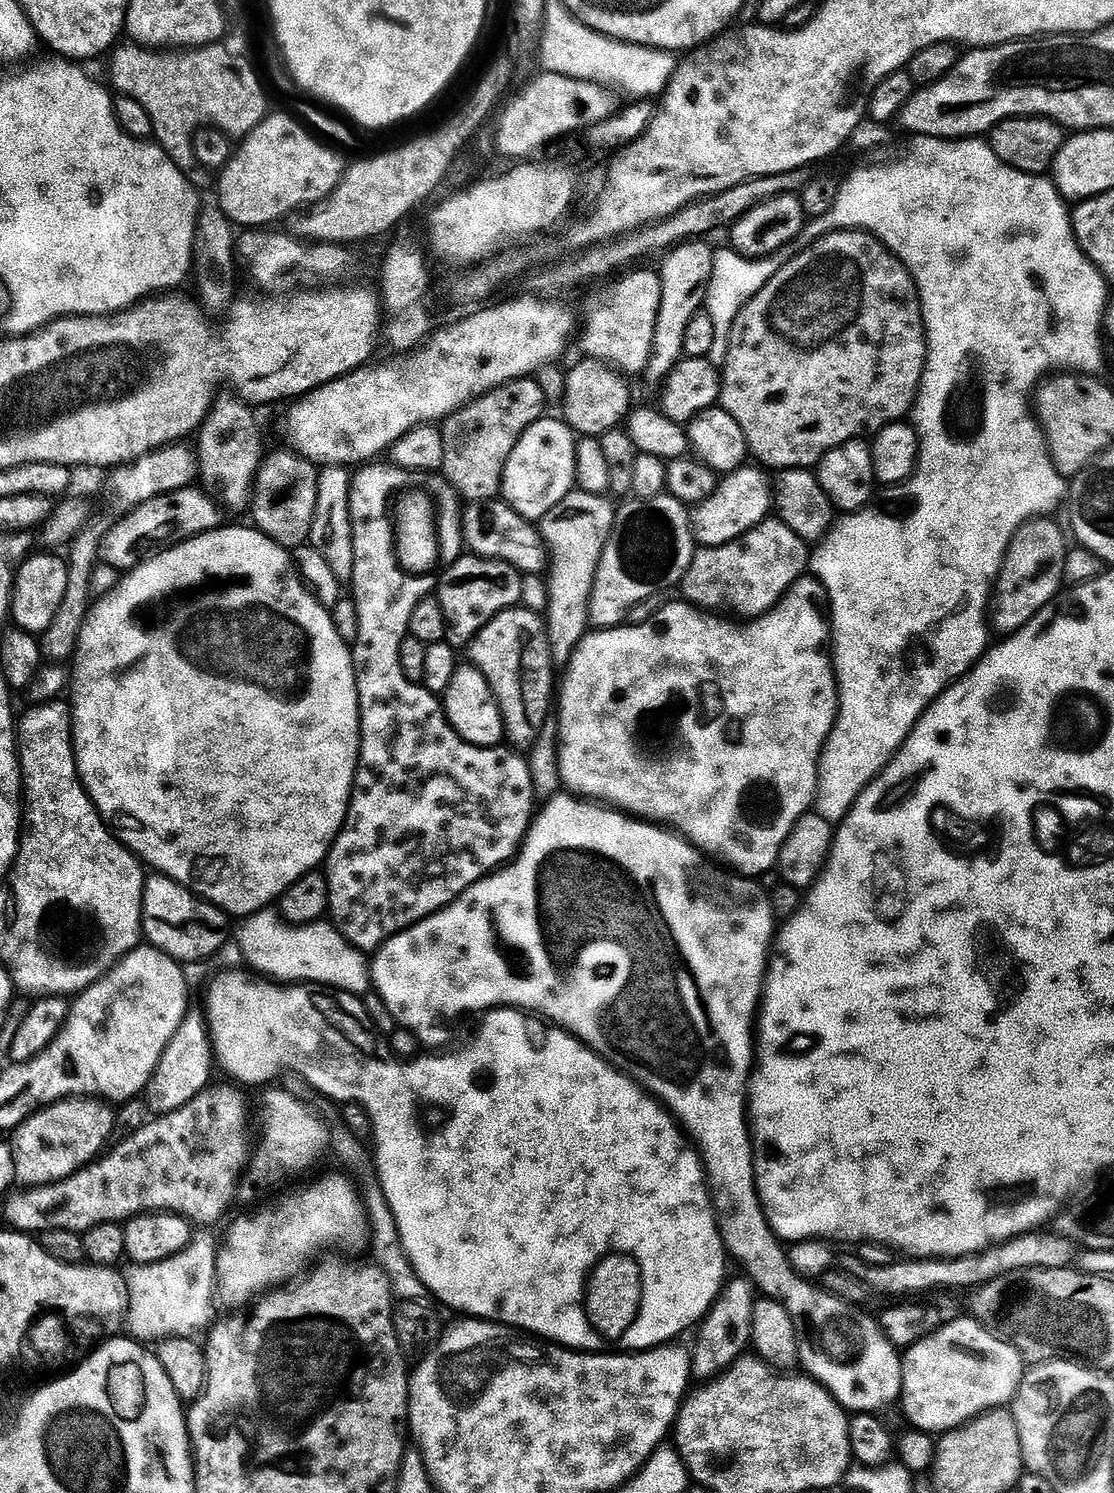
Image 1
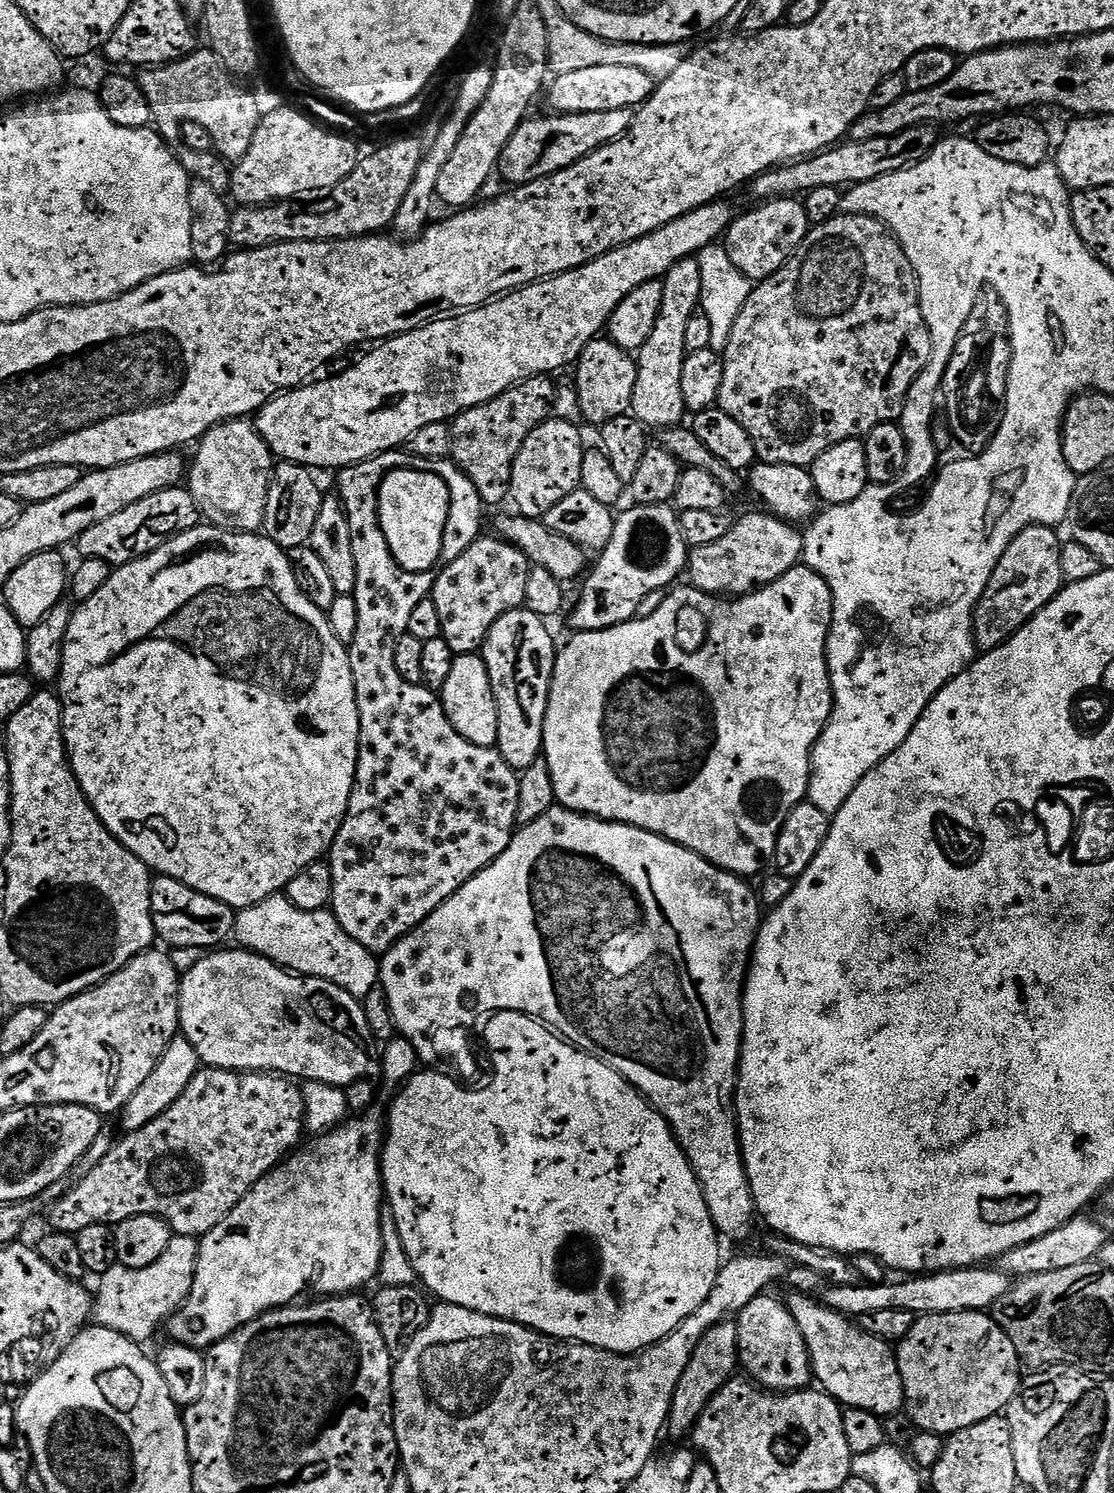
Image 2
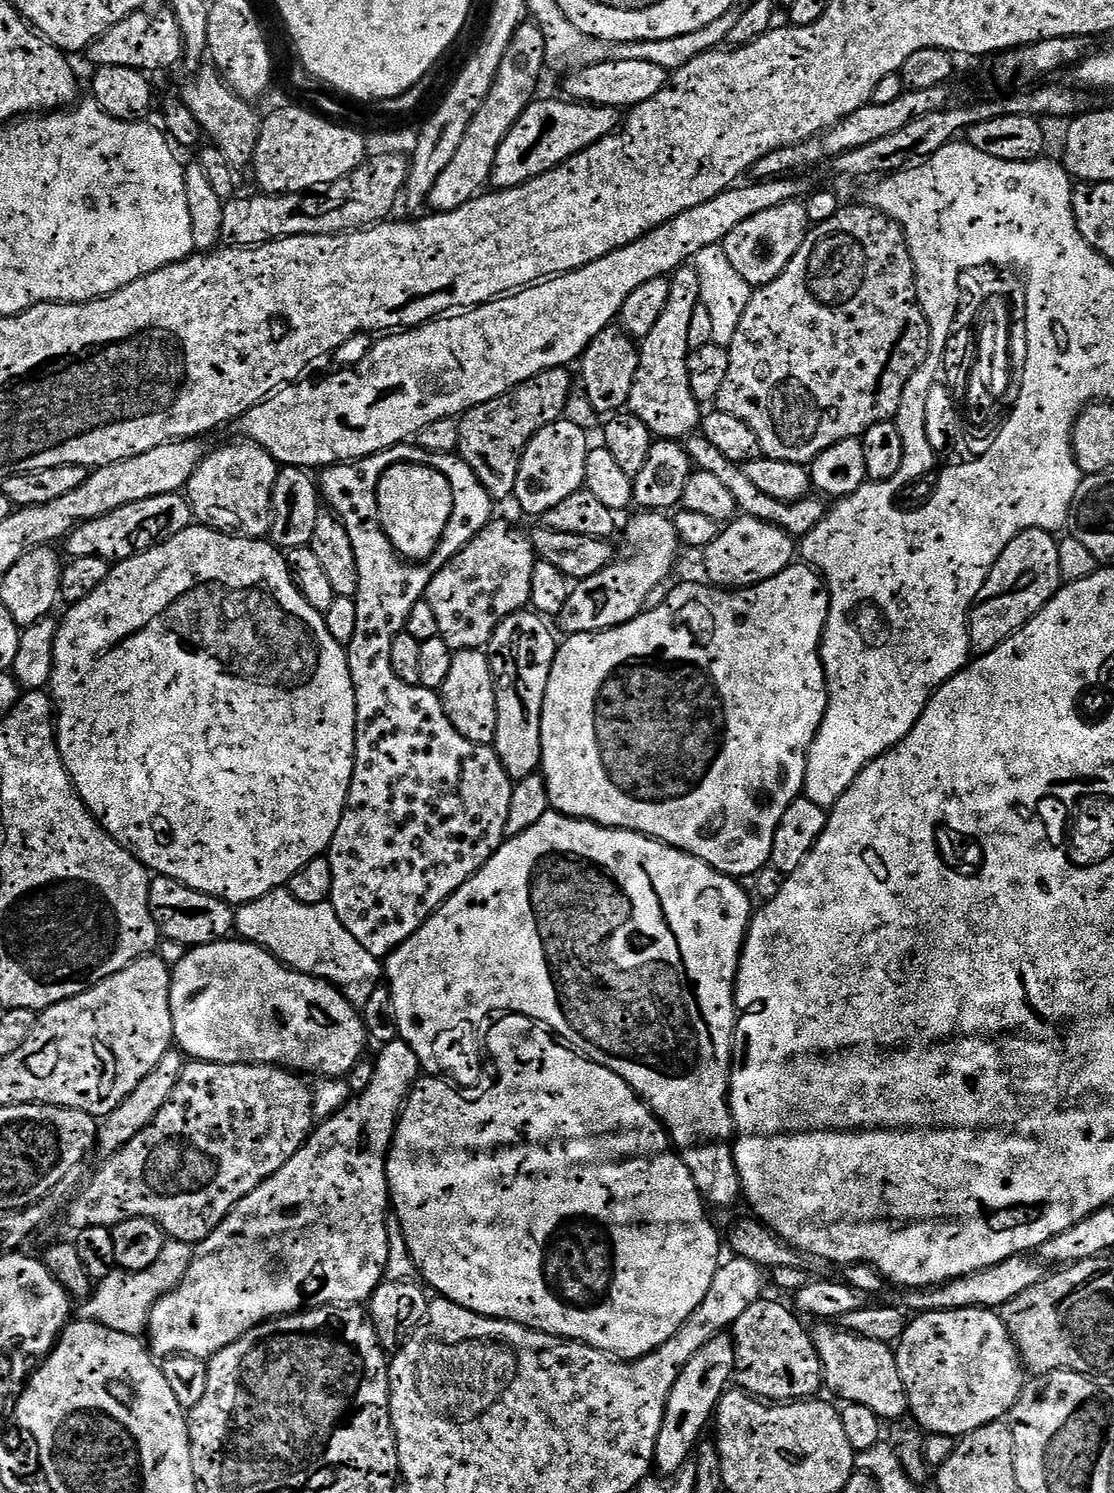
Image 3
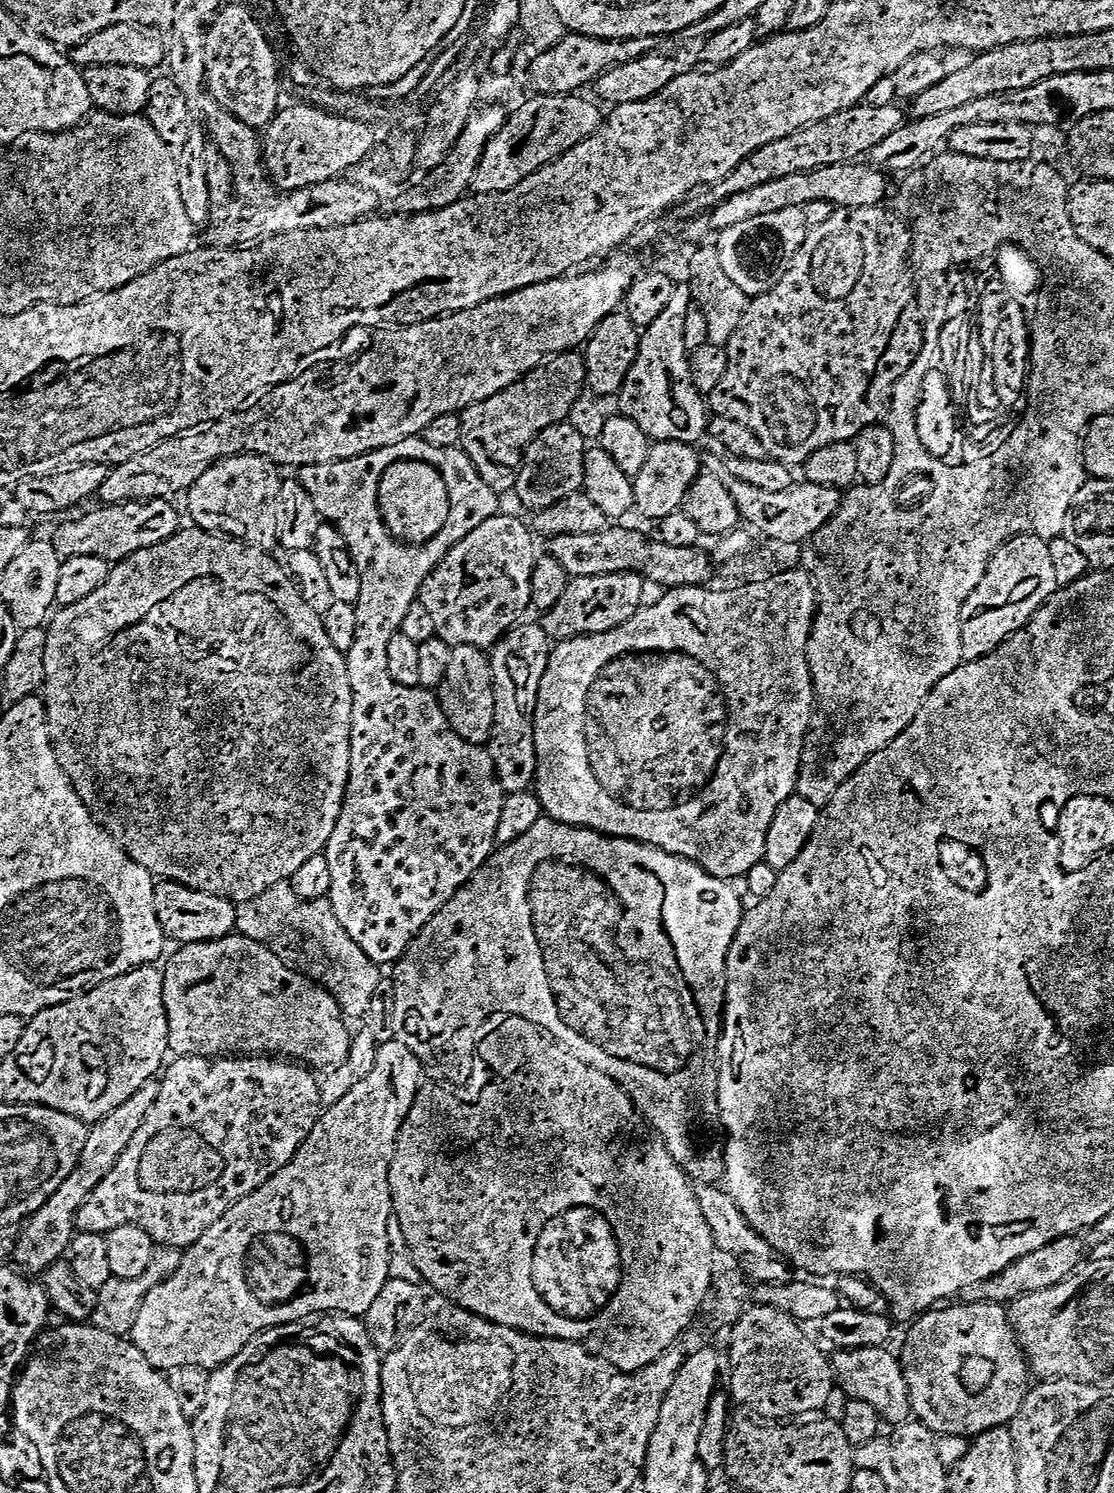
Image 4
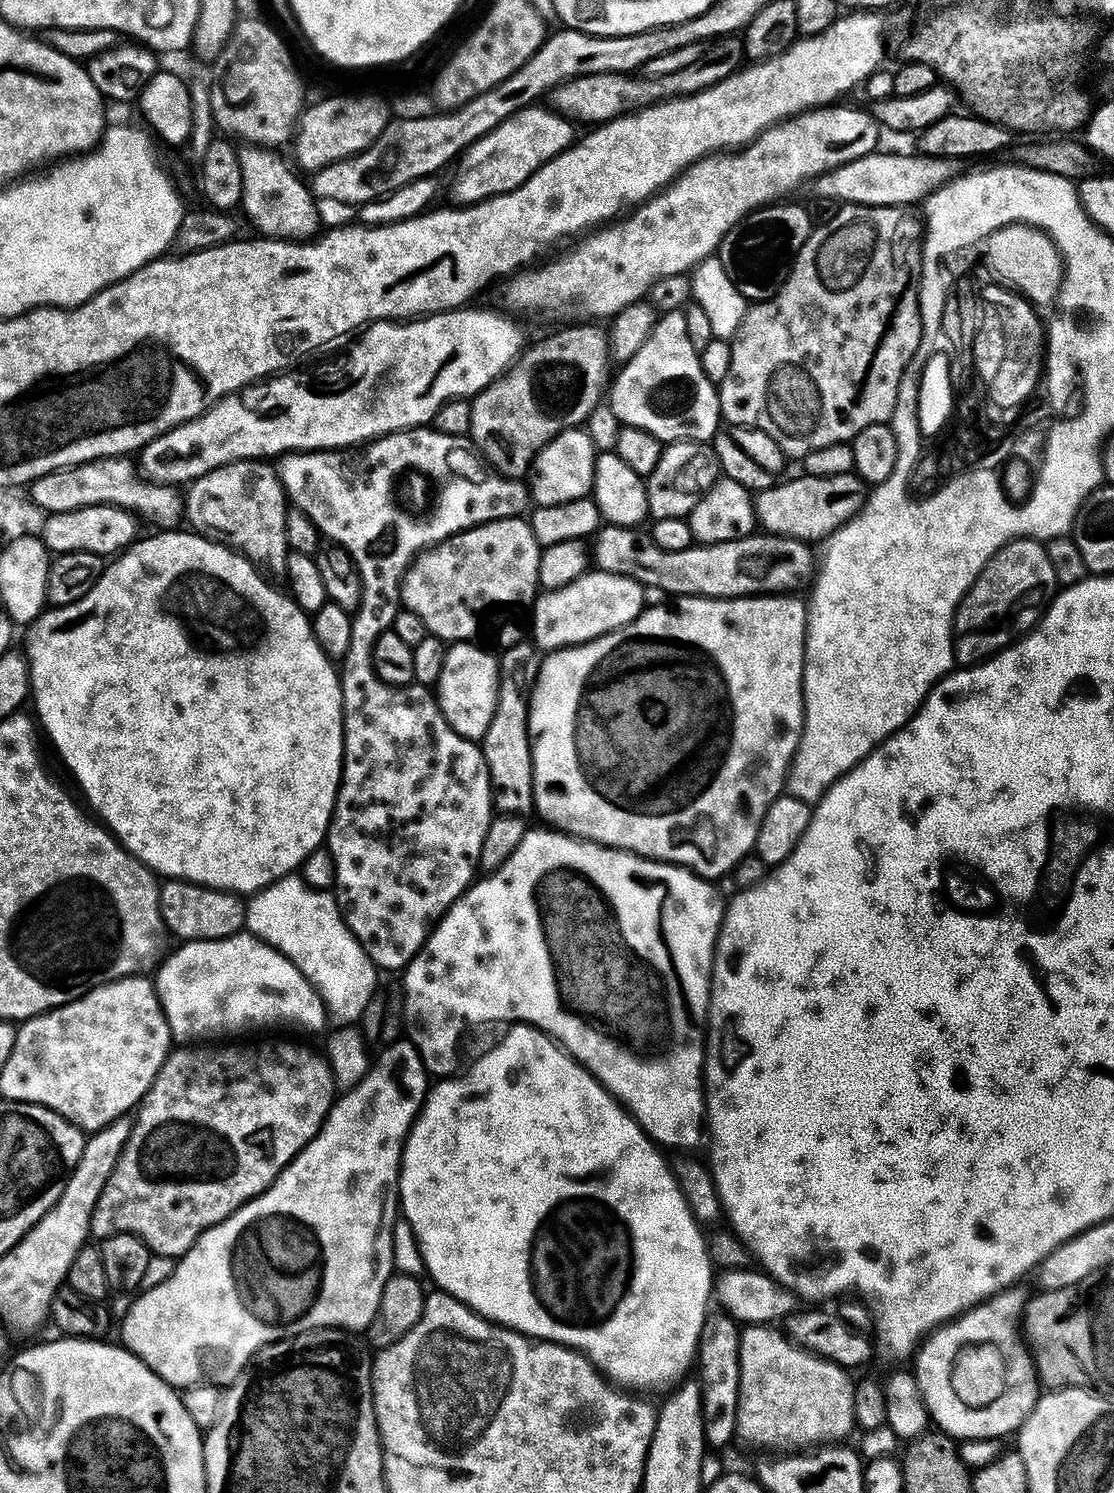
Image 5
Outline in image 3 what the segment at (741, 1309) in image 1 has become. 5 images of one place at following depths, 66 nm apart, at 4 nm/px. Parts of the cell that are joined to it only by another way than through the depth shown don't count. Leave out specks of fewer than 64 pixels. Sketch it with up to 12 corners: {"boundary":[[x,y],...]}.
{"boundary":[[726,1332],[682,1366],[658,1430],[654,1468],[675,1476],[733,1383]]}

